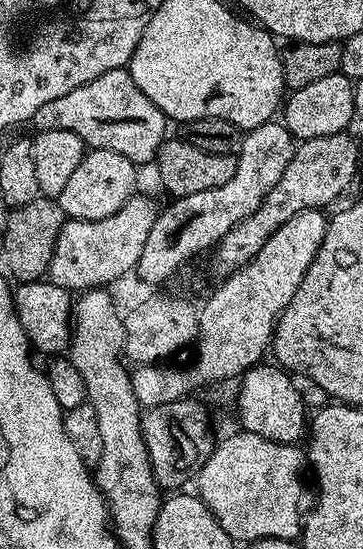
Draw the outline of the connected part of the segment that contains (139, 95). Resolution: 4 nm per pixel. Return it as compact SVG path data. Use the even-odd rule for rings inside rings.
M129 68L108 71L92 79L92 83L84 83L84 87L76 87L76 91L68 91L68 95L44 103L32 118L32 125L38 131L72 131L80 135L90 149L116 151L116 155L124 155L124 159L133 161L138 167L149 161L151 164L168 137L166 114L136 87Z

